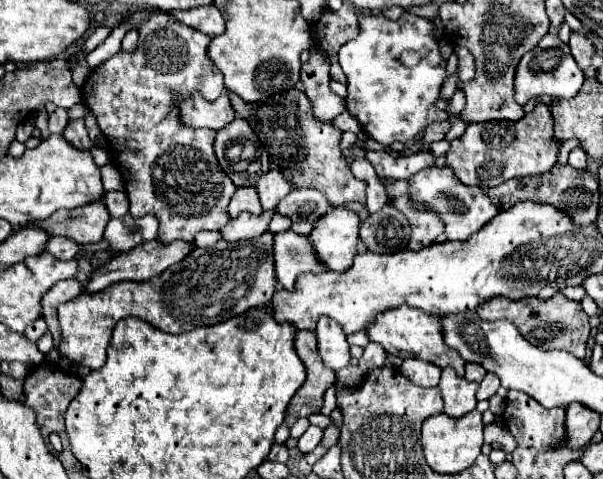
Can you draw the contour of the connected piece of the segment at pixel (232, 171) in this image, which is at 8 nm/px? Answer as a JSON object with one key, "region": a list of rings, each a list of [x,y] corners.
{"region":[[[235,118],[217,132],[215,156],[235,186],[255,186],[259,176],[269,172],[271,166],[257,134],[241,118]]]}

